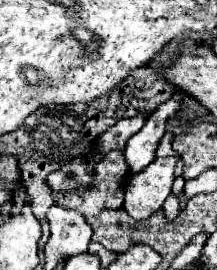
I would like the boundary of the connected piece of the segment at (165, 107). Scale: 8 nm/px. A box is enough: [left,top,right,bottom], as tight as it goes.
[124,98,180,172]

